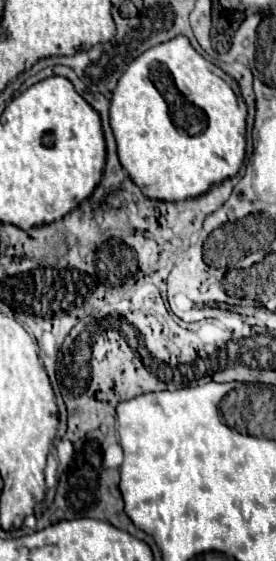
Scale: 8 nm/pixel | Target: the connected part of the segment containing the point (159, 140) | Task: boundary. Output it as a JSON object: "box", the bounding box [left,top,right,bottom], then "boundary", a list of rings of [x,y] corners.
{"box":[110,35,246,201],"boundary":[[[182,35],[144,51],[140,57],[136,57],[128,65],[124,75],[118,79],[118,85],[116,85],[116,89],[112,93],[112,99],[110,99],[110,127],[112,127],[114,137],[116,137],[118,157],[120,157],[122,167],[128,171],[130,179],[140,187],[140,191],[146,197],[158,199],[158,201],[180,201],[180,199],[198,197],[198,195],[206,193],[210,185],[220,183],[220,181],[224,181],[228,177],[234,177],[240,171],[240,167],[244,163],[244,157],[246,157],[246,105],[238,99],[230,77],[224,71],[220,71],[214,63],[206,61],[198,51],[194,51],[190,41],[186,37],[182,37]]]}

